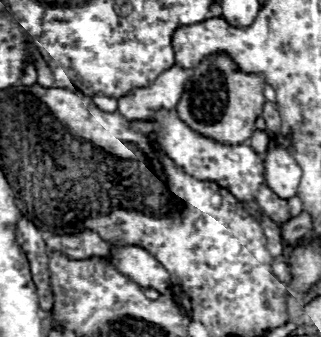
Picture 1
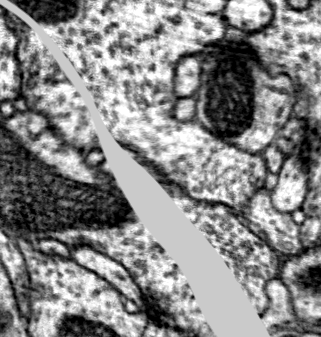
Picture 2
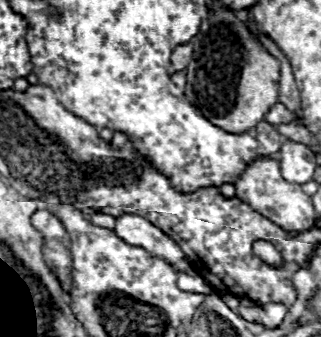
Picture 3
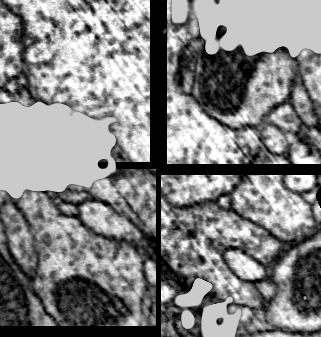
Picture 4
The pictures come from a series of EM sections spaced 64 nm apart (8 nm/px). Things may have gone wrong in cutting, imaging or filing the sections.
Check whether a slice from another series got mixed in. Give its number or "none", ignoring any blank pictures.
none

